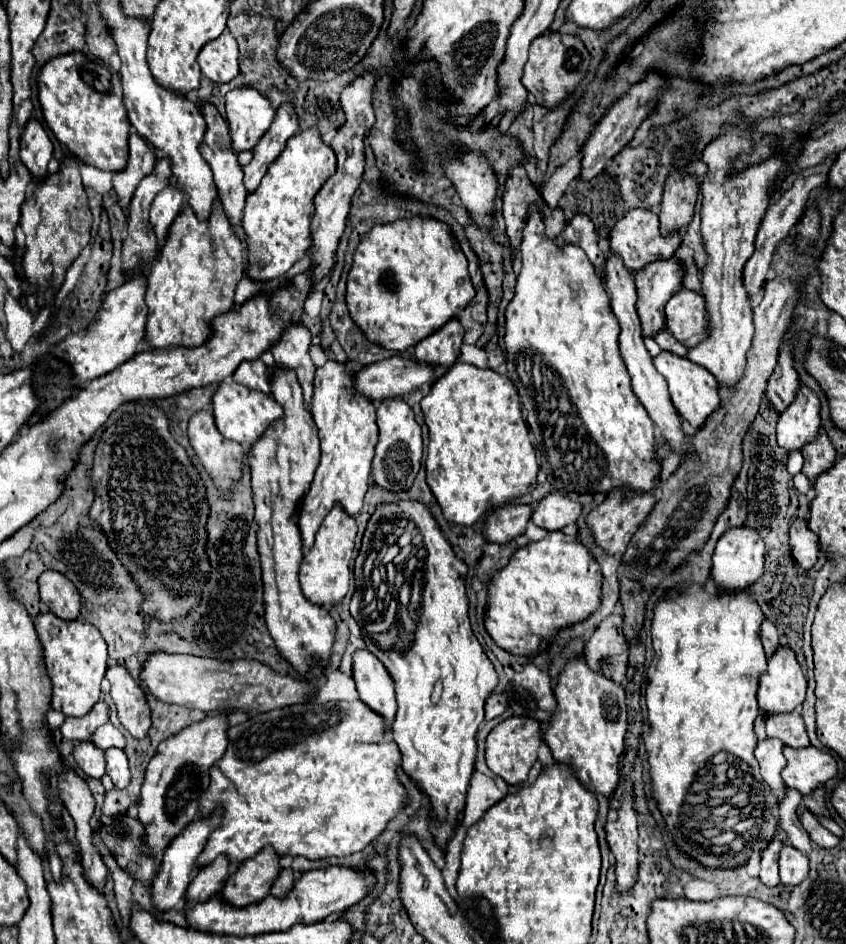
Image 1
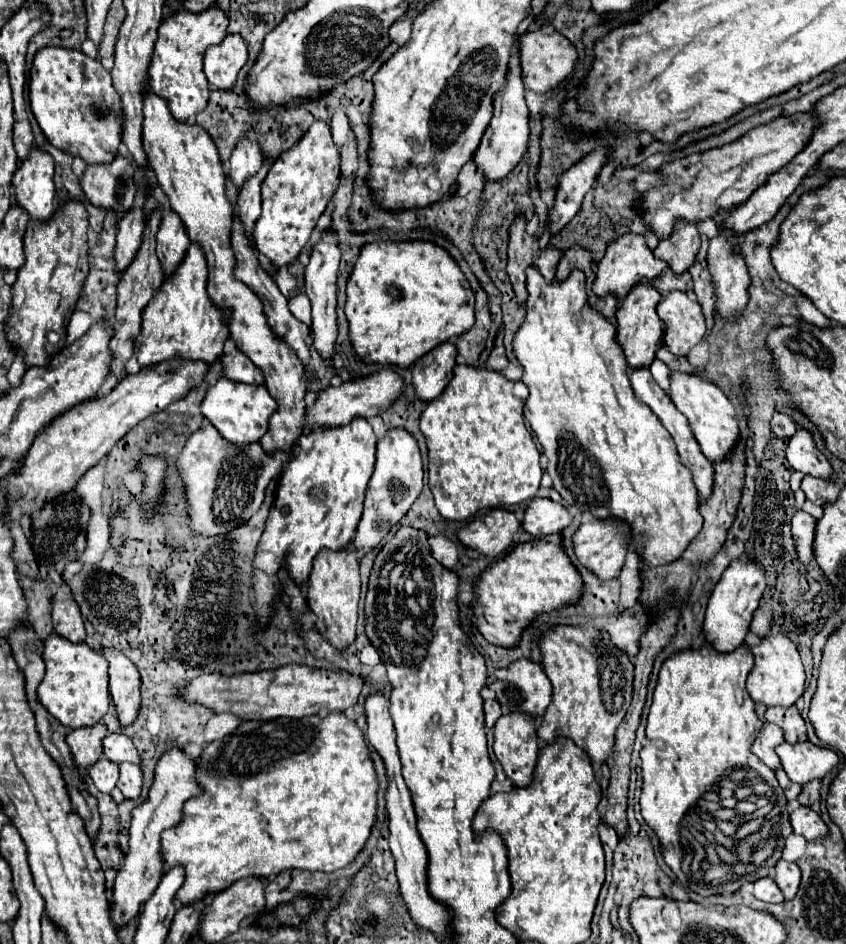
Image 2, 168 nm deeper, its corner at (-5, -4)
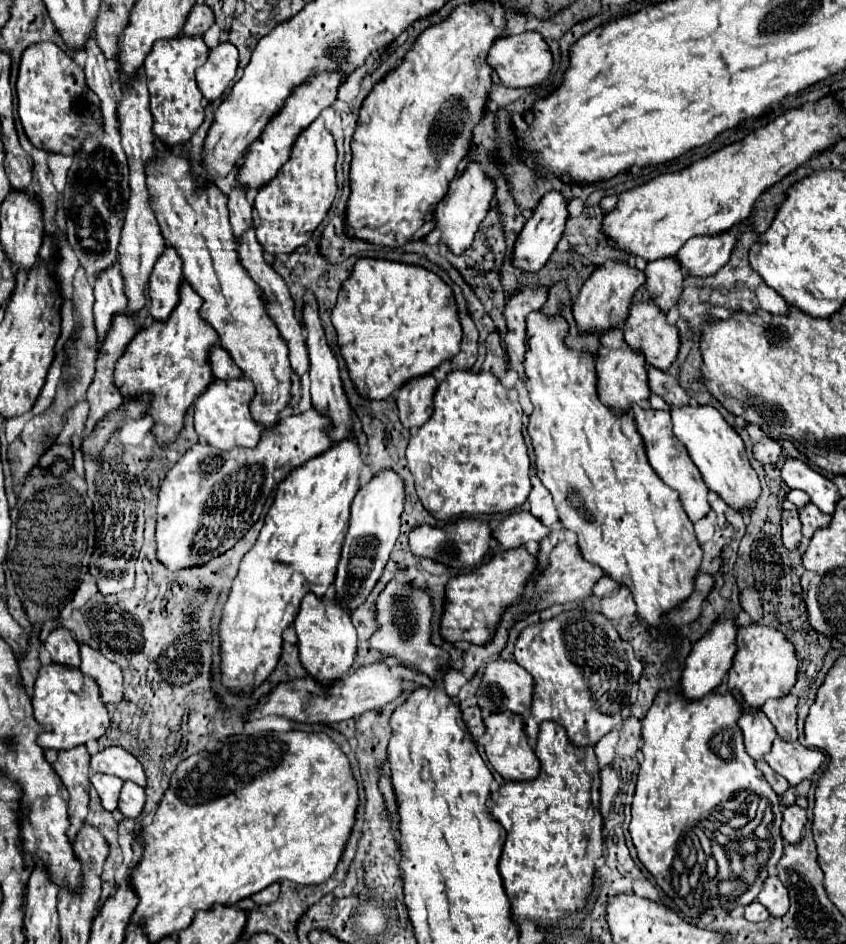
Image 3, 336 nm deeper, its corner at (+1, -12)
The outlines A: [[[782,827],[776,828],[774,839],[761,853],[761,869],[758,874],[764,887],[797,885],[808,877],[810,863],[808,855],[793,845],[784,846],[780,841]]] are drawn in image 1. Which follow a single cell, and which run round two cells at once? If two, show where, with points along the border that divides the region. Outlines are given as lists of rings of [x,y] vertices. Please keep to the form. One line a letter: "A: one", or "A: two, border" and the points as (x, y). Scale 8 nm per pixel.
A: two, border (784, 846), (778, 851), (777, 856), (777, 872), (780, 885)

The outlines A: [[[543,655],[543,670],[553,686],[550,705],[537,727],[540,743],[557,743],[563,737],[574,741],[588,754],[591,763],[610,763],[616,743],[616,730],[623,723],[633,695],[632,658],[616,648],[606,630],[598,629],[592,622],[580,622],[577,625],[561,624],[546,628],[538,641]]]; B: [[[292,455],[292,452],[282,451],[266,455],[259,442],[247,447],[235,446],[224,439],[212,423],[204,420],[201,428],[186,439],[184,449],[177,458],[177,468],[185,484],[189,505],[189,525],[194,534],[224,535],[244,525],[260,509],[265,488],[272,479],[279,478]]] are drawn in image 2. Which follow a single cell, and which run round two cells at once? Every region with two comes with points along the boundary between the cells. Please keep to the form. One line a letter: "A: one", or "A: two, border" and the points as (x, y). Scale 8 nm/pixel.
A: one
B: one

